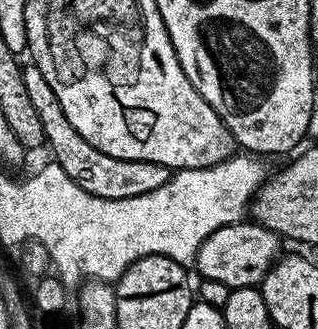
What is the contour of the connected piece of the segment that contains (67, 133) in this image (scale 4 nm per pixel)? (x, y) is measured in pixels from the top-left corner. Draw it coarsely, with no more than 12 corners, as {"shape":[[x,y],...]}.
{"shape":[[23,67],[54,162],[85,193],[141,197],[171,180],[157,161],[101,153],[49,81]]}

